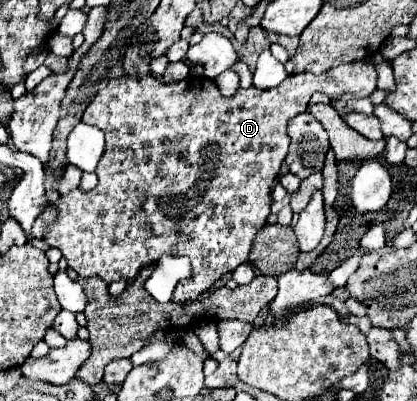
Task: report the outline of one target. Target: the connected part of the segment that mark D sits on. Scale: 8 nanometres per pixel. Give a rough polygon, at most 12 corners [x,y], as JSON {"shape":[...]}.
{"shape":[[371,60],[229,98],[111,78],[83,114],[99,184],[45,240],[79,276],[163,254],[195,300],[247,260],[287,122]]}

